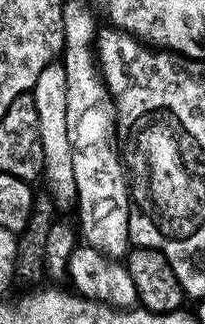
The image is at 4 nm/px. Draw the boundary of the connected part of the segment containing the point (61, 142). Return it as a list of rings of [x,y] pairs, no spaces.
[[[54,63],[39,71],[39,79],[31,90],[35,111],[39,111],[39,135],[43,143],[43,181],[49,184],[52,204],[72,206],[77,199],[75,167],[71,163],[71,139],[67,139],[67,71],[64,64]]]

